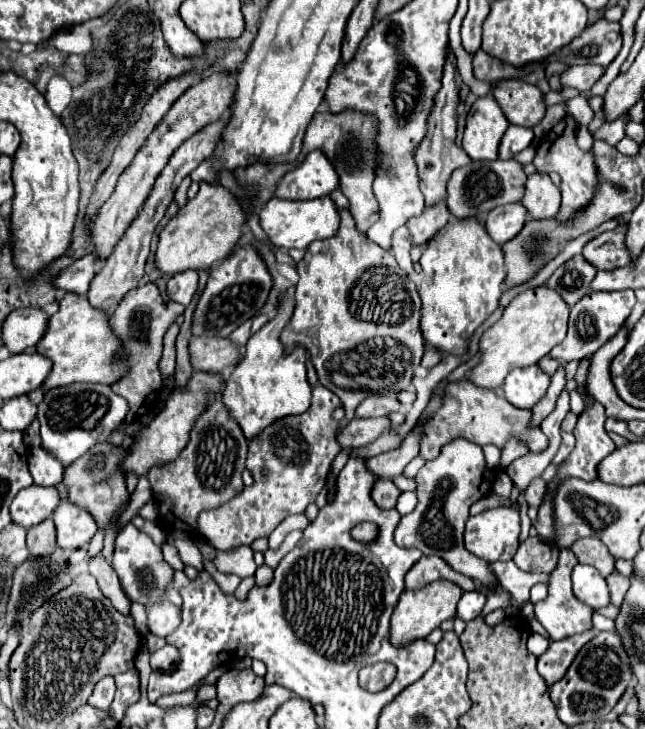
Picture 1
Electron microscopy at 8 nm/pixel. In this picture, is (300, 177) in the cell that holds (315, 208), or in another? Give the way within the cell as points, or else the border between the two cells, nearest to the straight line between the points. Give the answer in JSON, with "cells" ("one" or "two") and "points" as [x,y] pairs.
{"cells":"two","points":[[273,196],[279,197],[280,199],[294,201],[317,199],[318,197],[323,197],[326,195],[330,196]]}

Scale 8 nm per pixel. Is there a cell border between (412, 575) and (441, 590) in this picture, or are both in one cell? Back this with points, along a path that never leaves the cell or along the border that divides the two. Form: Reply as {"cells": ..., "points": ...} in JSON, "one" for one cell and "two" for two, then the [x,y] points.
{"cells":"two","points":[[405,590],[421,589],[428,585],[429,582],[447,579],[457,583],[463,589],[463,592]]}

